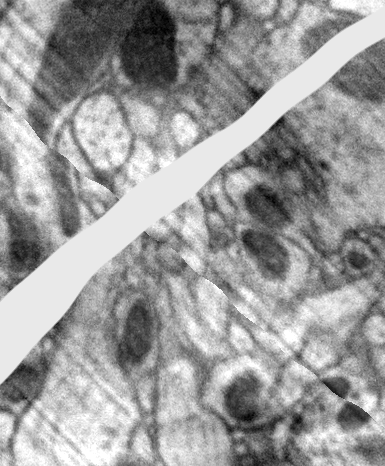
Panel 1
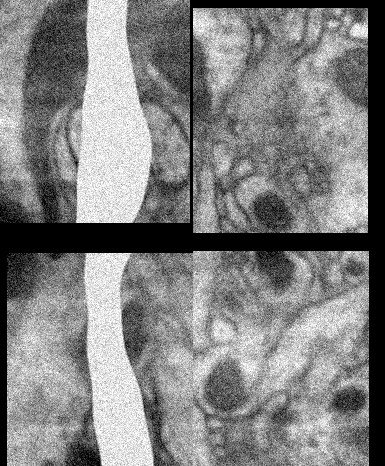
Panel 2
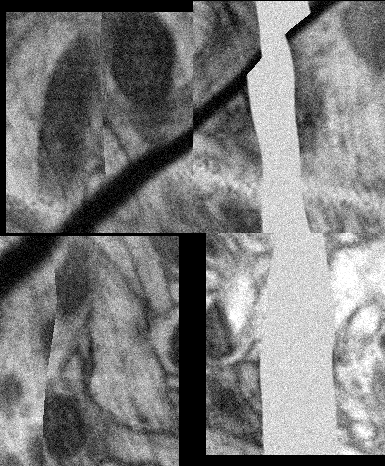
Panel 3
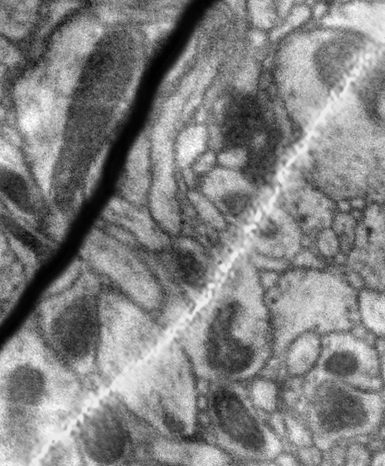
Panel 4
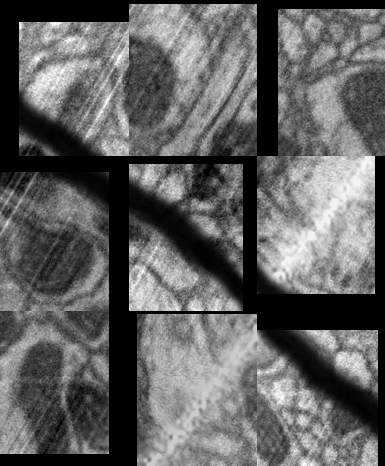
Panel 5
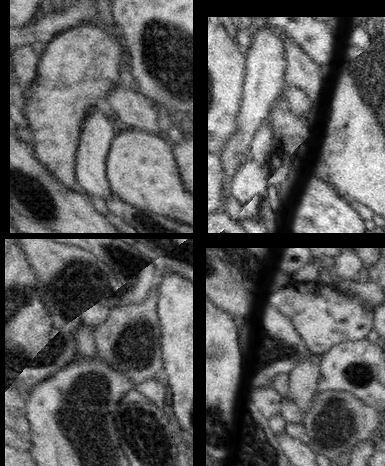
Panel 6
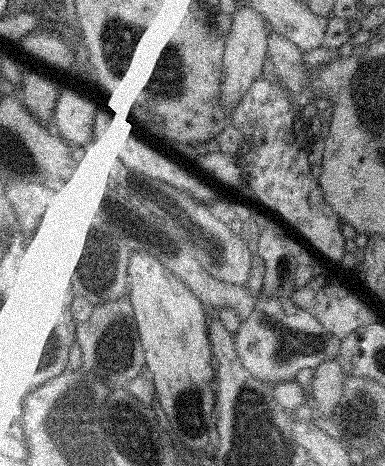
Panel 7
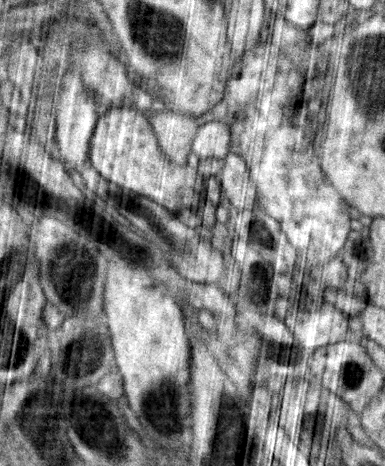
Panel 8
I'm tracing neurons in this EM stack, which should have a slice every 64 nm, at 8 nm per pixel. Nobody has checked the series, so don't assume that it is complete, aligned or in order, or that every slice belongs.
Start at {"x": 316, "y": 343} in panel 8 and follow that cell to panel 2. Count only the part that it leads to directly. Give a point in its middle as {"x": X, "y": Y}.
{"x": 337, "y": 325}

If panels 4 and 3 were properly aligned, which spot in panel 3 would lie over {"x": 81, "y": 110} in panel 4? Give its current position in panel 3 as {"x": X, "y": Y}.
{"x": 51, "y": 133}

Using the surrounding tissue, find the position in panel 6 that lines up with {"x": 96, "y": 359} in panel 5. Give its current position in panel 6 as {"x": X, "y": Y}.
{"x": 146, "y": 388}

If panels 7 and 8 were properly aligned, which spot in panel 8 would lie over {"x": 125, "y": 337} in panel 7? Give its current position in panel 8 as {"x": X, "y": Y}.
{"x": 97, "y": 344}

